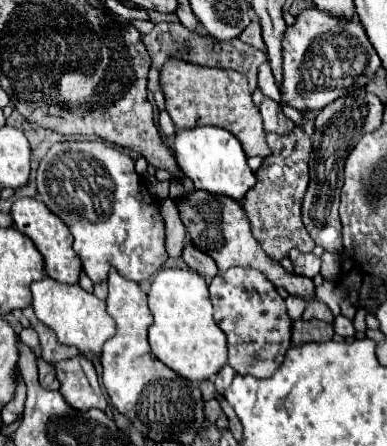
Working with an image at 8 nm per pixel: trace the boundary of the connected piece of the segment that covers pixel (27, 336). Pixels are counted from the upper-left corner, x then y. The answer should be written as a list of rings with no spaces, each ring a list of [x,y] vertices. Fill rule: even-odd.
[[[23,328],[23,332],[19,334],[19,338],[23,340],[25,346],[29,346],[31,350],[37,350],[39,346],[39,340],[37,340],[37,332],[33,328]]]

